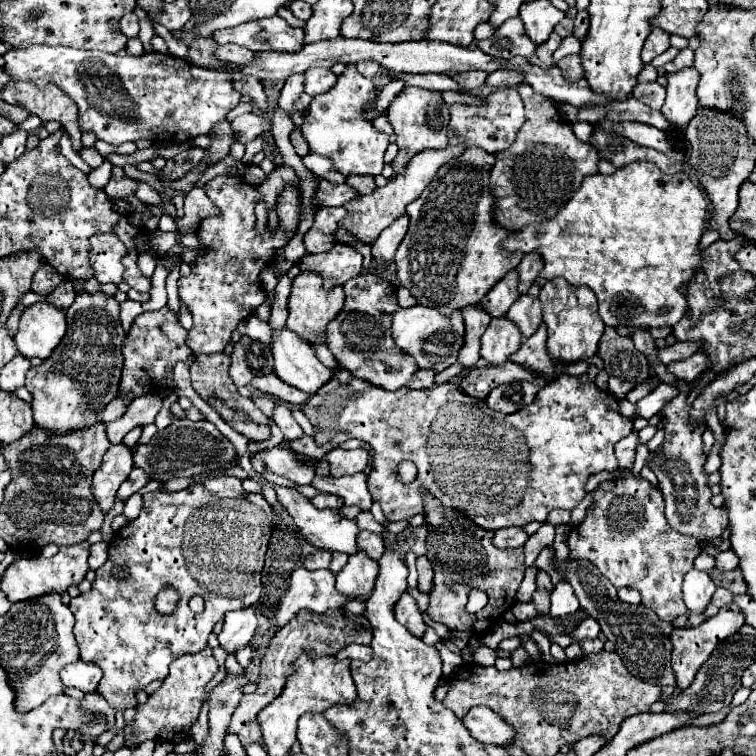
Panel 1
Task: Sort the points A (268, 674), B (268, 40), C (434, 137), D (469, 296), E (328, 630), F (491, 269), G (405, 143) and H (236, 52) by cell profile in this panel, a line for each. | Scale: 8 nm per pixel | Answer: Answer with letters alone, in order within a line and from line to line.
A E
B
C G
D F
H

